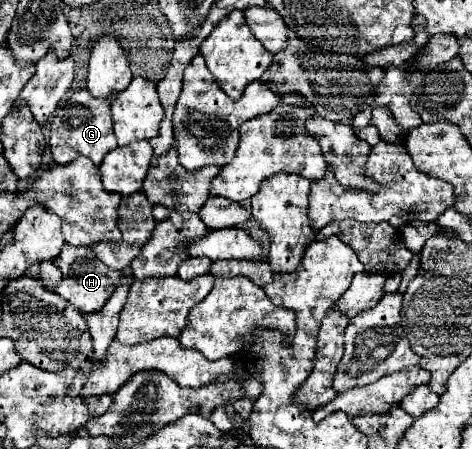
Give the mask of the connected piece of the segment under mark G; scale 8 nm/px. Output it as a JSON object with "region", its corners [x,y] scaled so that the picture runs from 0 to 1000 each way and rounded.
{"region":[[[186,198],[157,203],[106,269],[106,336],[114,359],[127,367],[140,367],[169,345],[182,345],[199,359],[199,367],[212,367],[220,345],[246,327],[250,318],[237,292],[233,225],[225,216],[195,216]]]}

